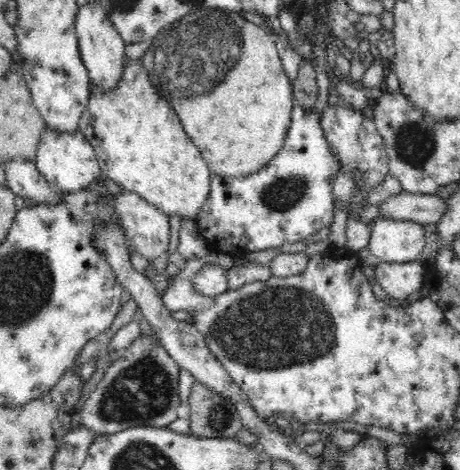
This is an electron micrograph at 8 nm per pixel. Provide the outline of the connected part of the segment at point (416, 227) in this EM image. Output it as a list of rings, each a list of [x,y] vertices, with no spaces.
[[[383,218],[372,227],[368,250],[381,262],[409,263],[423,254],[427,238],[422,224]]]

